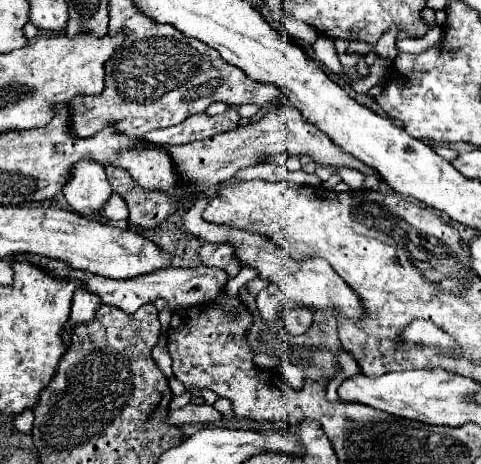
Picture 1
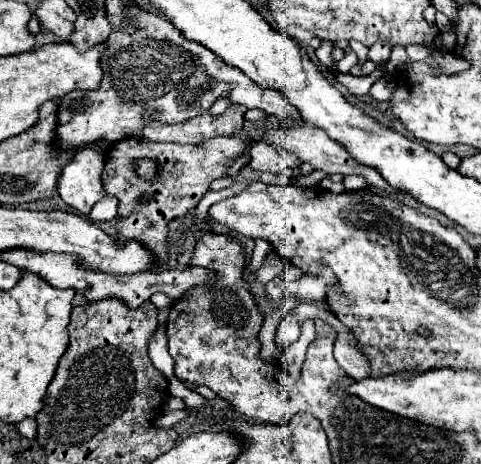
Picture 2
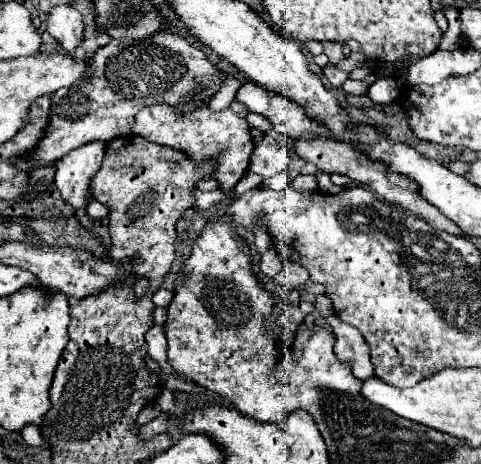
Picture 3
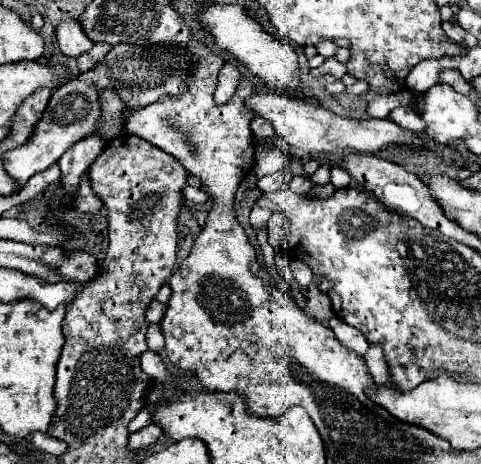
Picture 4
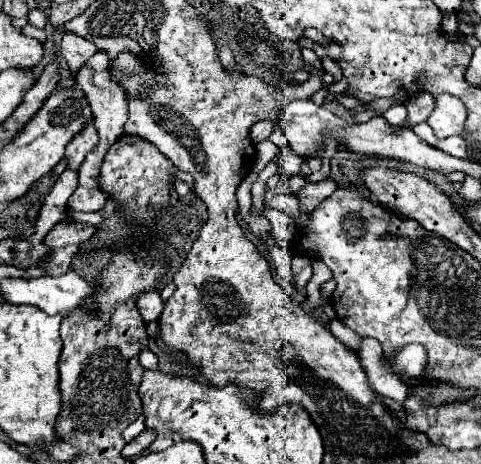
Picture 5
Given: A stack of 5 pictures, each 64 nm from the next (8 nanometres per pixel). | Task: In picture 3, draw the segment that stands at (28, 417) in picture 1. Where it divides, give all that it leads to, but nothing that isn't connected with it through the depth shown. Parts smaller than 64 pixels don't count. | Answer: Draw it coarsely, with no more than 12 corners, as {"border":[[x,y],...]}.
{"border":[[28,426],[22,432],[22,438],[30,446],[50,448],[42,438],[36,426]]}

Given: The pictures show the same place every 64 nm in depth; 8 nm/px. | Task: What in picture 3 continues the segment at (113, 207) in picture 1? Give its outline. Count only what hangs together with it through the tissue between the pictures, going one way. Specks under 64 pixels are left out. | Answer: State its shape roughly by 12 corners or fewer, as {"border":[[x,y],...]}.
{"border":[[94,198],[88,200],[86,210],[92,218],[106,218],[108,208]]}

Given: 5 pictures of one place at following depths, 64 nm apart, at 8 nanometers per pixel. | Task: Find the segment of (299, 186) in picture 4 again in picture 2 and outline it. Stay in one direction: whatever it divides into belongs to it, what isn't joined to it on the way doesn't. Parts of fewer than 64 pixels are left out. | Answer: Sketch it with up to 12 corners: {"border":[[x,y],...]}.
{"border":[[314,172],[294,180],[294,186],[316,186],[324,172]]}

